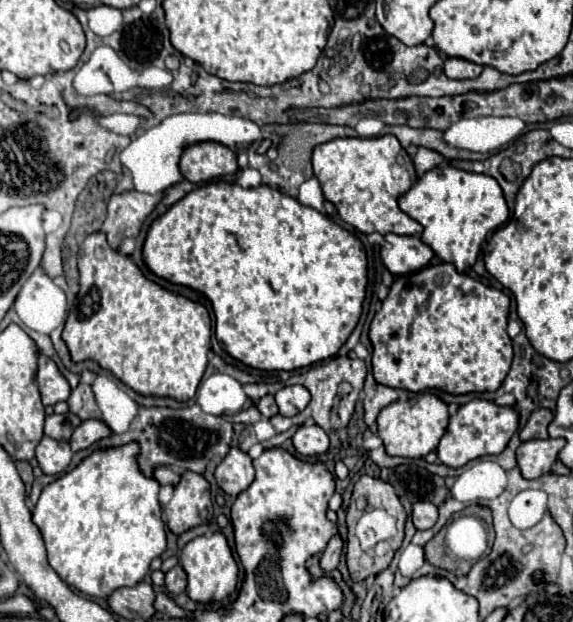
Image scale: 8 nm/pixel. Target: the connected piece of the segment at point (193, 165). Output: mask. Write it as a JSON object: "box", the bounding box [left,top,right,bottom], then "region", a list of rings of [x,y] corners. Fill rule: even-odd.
{"box":[179,143,237,183],"region":[[[195,143],[183,151],[179,171],[191,183],[233,175],[237,171],[237,155],[221,143]]]}

